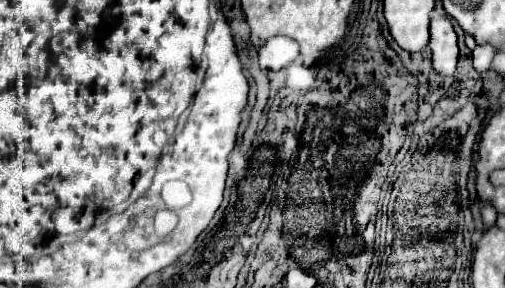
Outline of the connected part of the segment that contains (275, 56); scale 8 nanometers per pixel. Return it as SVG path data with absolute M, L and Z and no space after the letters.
M272 36L258 48L258 64L266 70L280 70L294 62L298 56L298 44L286 36Z

